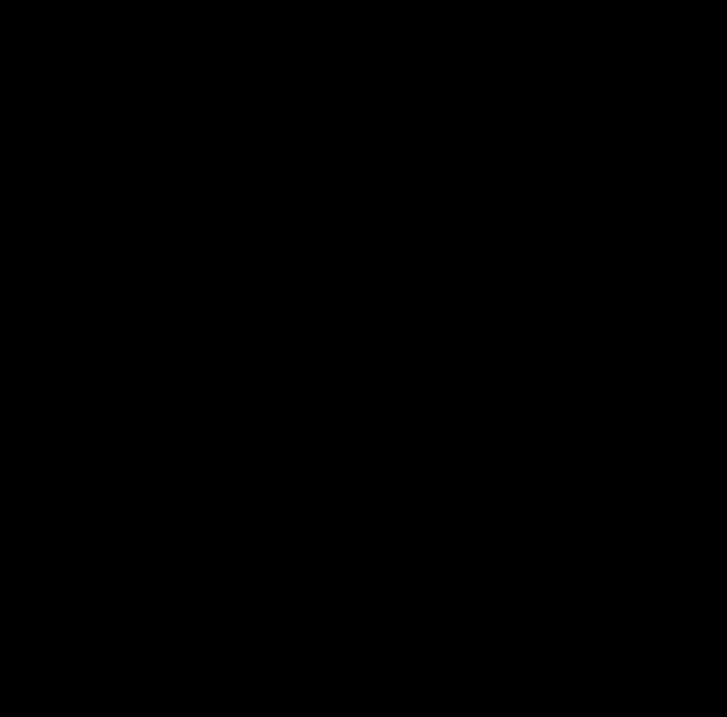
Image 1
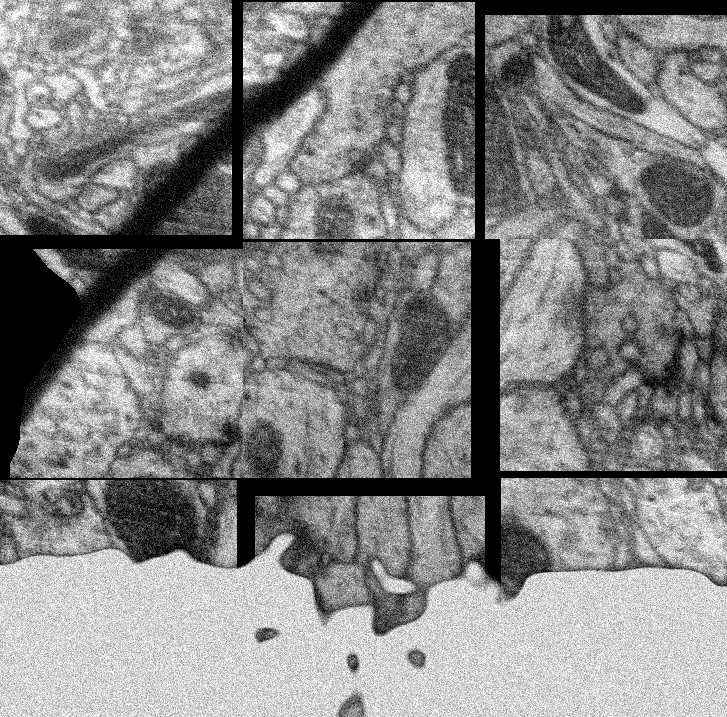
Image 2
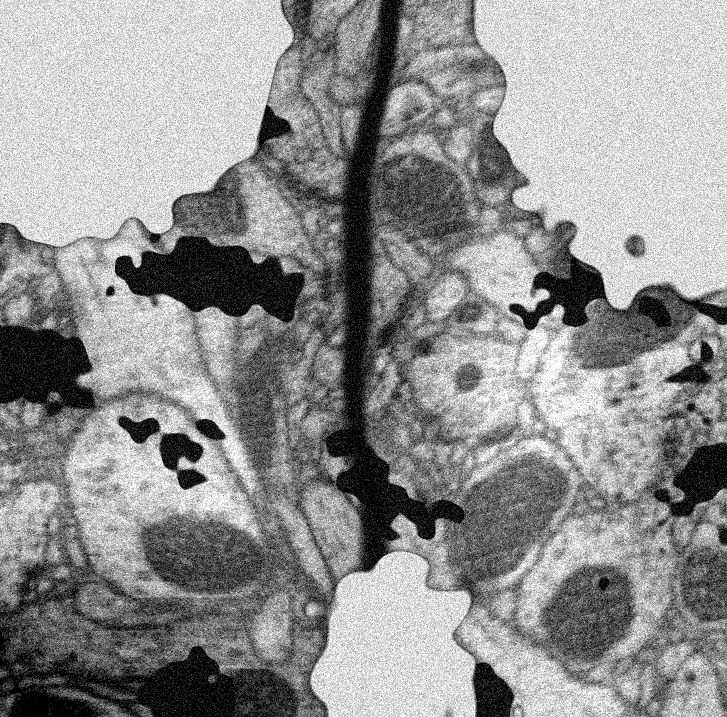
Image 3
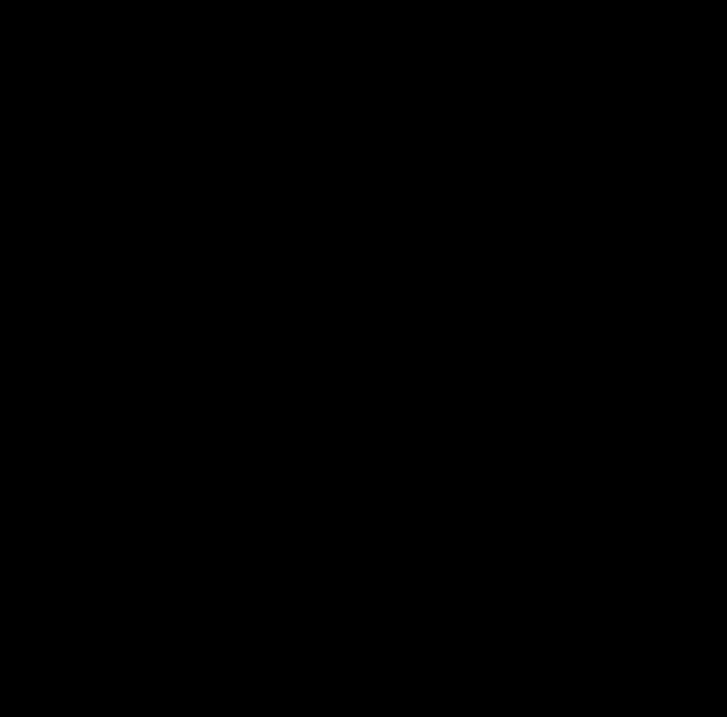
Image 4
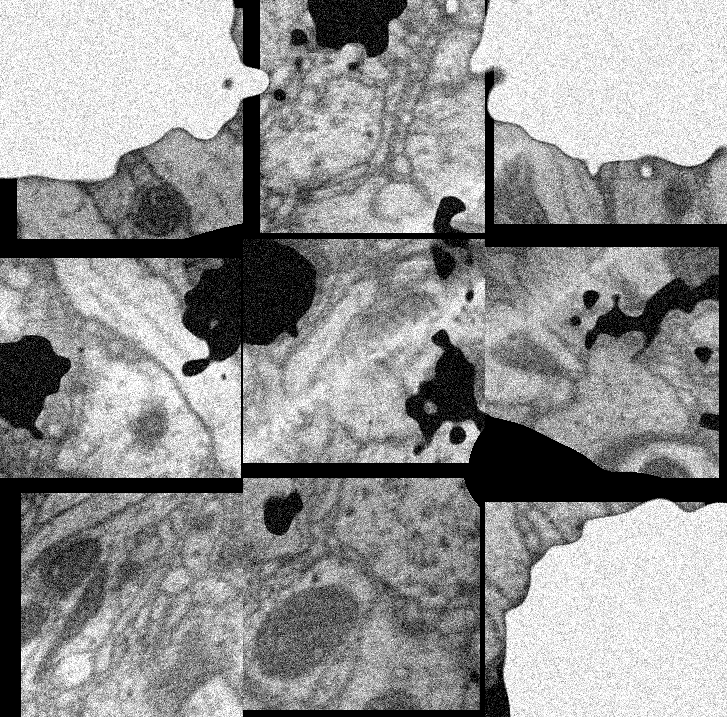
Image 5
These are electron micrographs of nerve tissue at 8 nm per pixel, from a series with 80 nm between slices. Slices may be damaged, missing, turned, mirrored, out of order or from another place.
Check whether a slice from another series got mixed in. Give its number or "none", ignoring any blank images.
none

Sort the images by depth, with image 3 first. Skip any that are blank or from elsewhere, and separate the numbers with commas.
3, 2, 5

